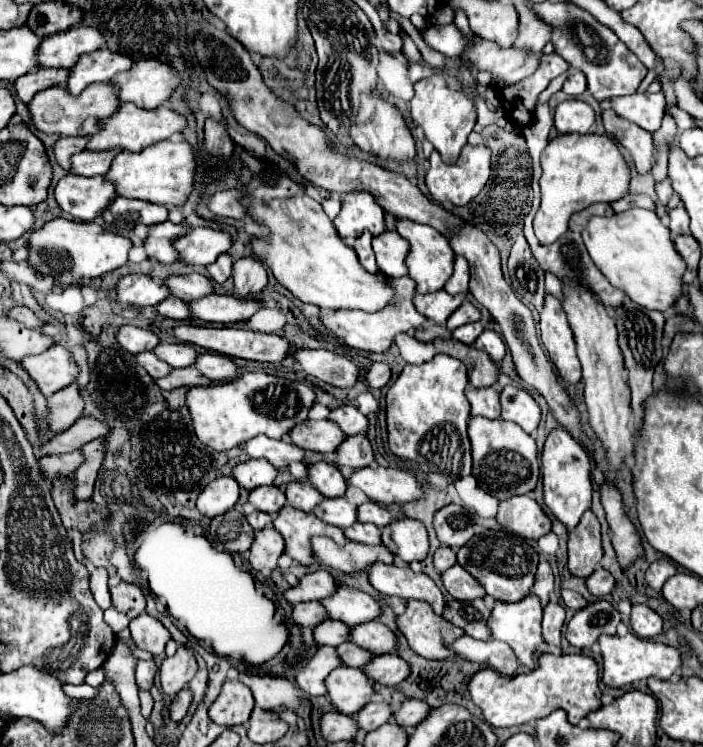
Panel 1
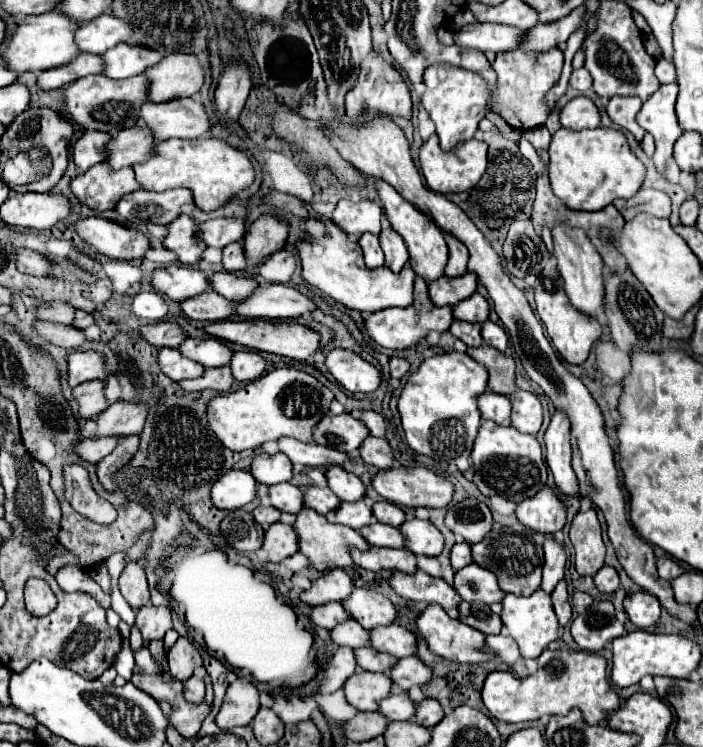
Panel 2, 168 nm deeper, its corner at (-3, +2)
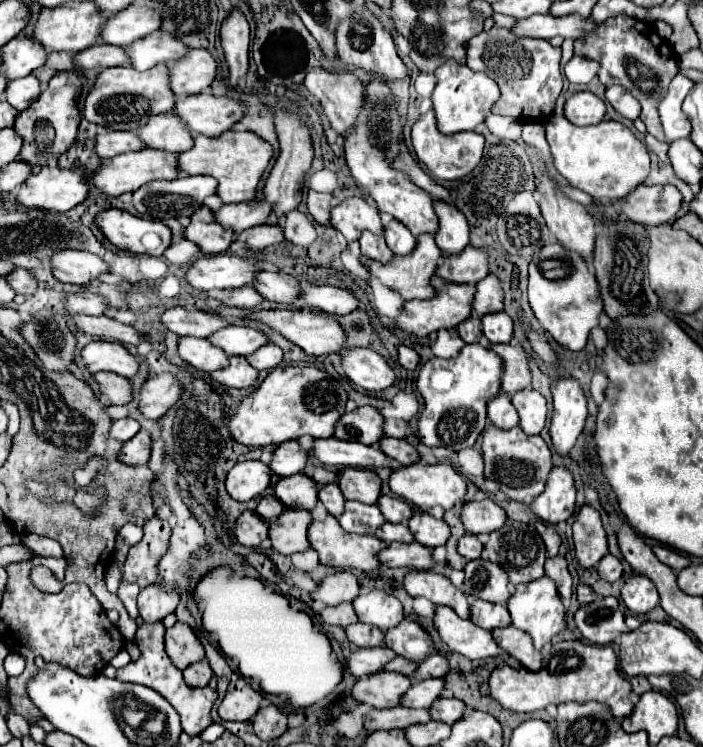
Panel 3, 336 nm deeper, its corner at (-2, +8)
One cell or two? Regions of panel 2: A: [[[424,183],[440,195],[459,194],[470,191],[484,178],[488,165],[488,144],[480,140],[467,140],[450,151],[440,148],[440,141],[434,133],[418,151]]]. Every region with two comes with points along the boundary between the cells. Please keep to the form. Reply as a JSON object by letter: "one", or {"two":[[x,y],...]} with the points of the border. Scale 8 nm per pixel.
{"A":"one"}

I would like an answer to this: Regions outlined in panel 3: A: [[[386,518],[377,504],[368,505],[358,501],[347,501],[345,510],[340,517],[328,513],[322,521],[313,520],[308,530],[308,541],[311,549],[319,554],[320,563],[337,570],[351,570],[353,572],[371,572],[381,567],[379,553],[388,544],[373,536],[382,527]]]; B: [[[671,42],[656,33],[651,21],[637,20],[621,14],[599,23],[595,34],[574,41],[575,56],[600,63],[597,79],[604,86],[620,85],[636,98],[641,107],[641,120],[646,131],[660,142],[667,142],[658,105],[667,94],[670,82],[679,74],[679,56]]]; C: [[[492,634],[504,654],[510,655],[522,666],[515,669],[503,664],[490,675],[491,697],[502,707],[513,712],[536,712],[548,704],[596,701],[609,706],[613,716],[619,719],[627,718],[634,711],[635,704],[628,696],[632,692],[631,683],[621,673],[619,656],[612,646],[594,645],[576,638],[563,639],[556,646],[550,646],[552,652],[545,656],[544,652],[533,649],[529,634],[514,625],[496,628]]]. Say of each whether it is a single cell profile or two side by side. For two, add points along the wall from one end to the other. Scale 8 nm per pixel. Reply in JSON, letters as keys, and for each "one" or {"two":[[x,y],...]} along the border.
{"A":{"two":[[337,518],[339,525],[346,531],[372,535]]},"B":"one","C":{"two":[[544,655],[539,669],[530,670],[524,666],[522,667]]}}

